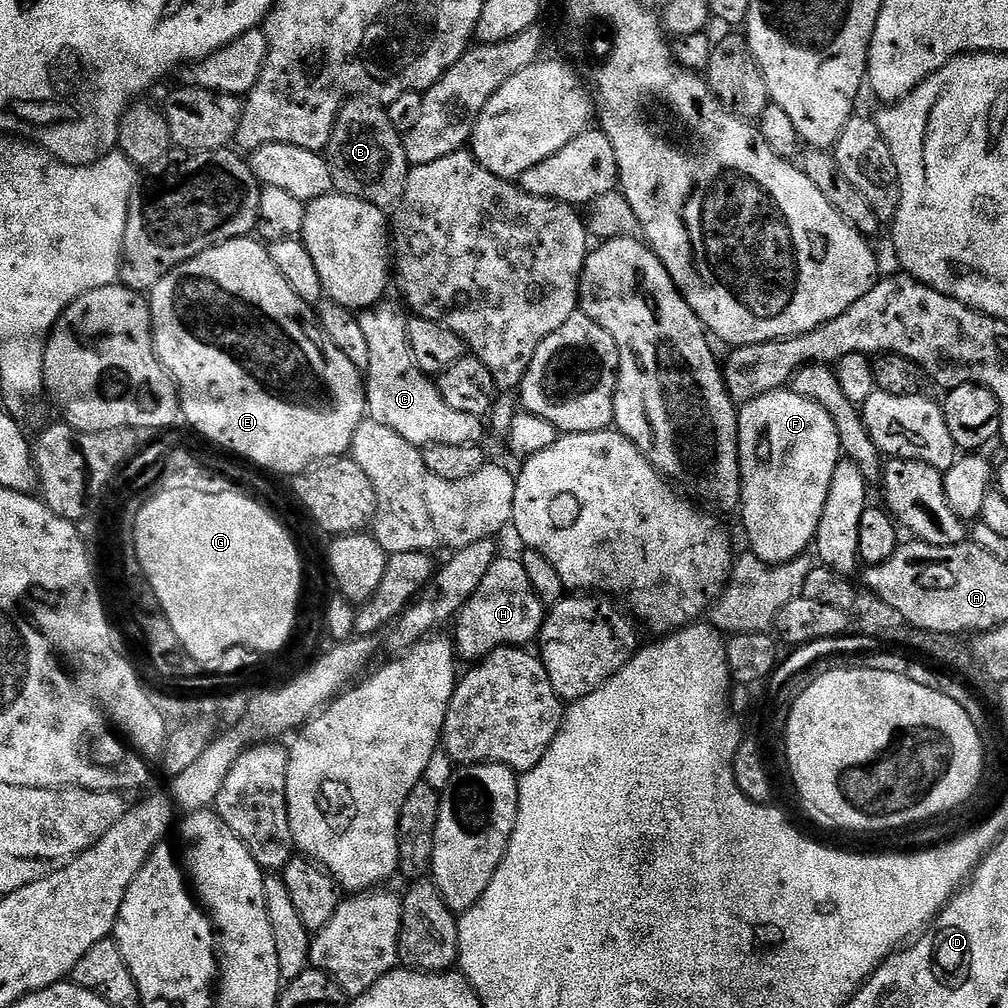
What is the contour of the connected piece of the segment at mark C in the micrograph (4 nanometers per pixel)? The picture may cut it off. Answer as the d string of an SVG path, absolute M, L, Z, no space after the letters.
M379 302L363 309L358 316L362 334L366 334L370 346L370 362L366 369L367 415L382 426L390 426L390 430L406 442L417 446L480 442L485 421L479 416L462 414L462 410L454 410L454 406L446 406L439 383L416 364L408 341L409 317L404 316L405 309L399 303L386 303Z

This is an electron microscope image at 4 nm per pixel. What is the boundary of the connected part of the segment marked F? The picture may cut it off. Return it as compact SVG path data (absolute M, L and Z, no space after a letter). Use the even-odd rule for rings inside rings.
M791 390L767 392L758 398L749 400L739 409L738 415L740 418L738 422L738 446L740 447L740 499L738 507L740 507L740 516L744 519L744 532L748 535L749 546L747 547L762 563L779 565L795 561L798 555L806 551L807 548L809 551L813 547L818 522L822 518L822 510L826 504L826 494L830 488L830 478L834 476L834 466L842 459L839 430L836 428L836 423L833 422L831 414L821 404L810 398L802 398L802 394Z

